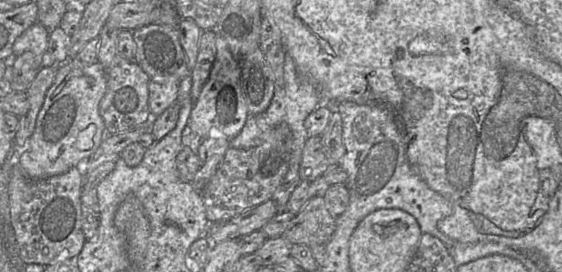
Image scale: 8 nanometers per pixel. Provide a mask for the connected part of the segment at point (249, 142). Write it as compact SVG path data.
M285 52L284 87L274 85L274 95L268 108L260 114L248 115L241 131L229 141L230 146L234 148L250 149L261 144L268 137L268 132L280 123L286 123L289 126L289 166L282 183L274 191L271 198L275 202L278 212L286 209L291 193L301 181L299 166L305 142L309 137L304 122L307 116L321 103L326 104L326 101L322 100L315 83L298 72L292 57Z

